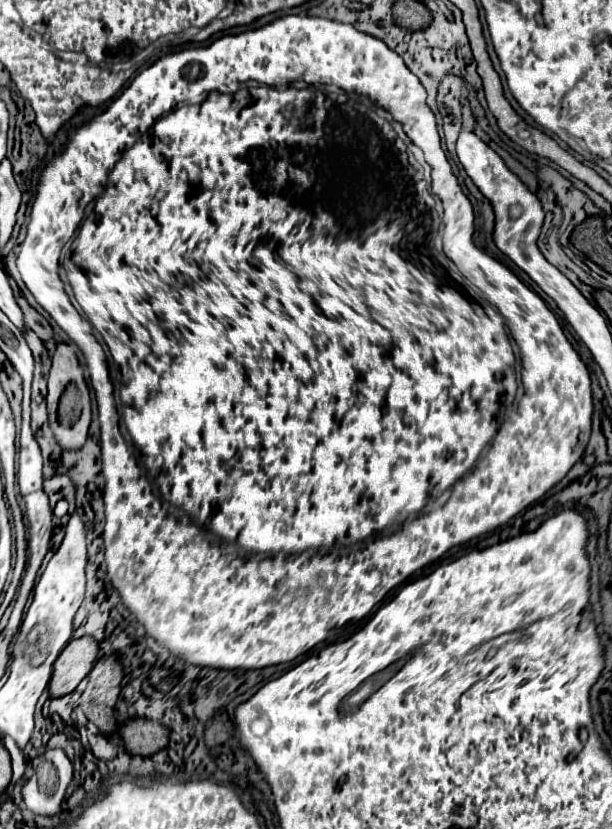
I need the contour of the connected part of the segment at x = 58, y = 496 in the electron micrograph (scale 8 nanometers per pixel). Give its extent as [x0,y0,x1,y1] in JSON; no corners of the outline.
[43,474,76,527]

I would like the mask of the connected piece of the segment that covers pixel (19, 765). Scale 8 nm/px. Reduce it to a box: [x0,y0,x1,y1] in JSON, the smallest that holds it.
[9,752,25,790]

